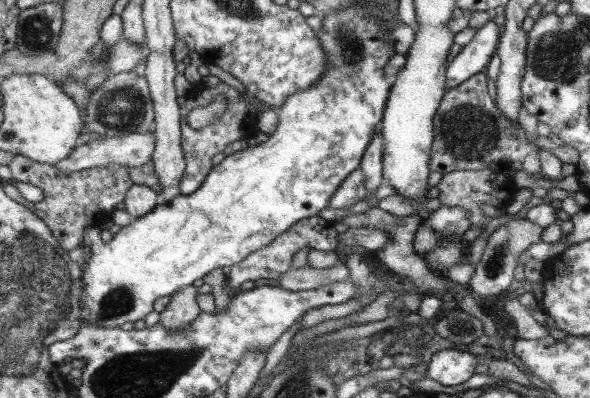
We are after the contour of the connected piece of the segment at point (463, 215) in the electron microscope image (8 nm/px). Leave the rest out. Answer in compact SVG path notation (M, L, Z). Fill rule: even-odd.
M441 206L419 225L413 250L418 255L433 250L441 238L461 236L471 226L471 215L462 207Z

